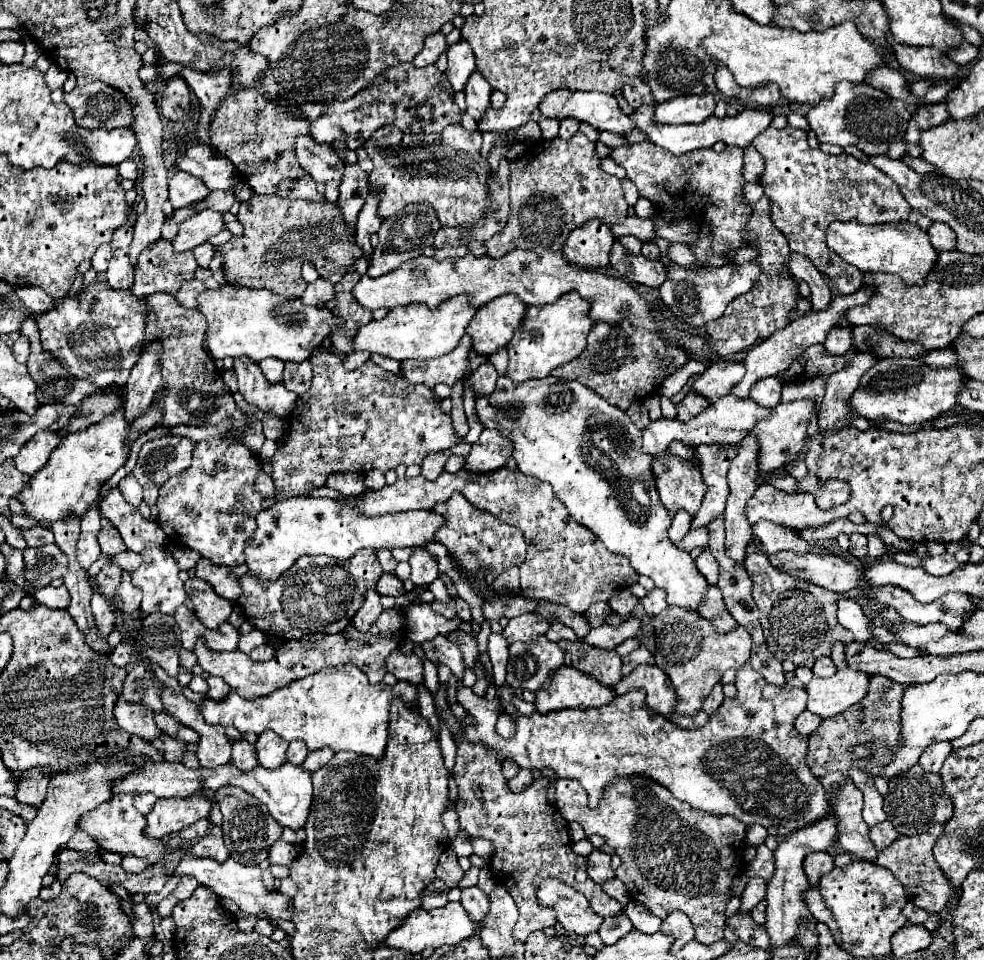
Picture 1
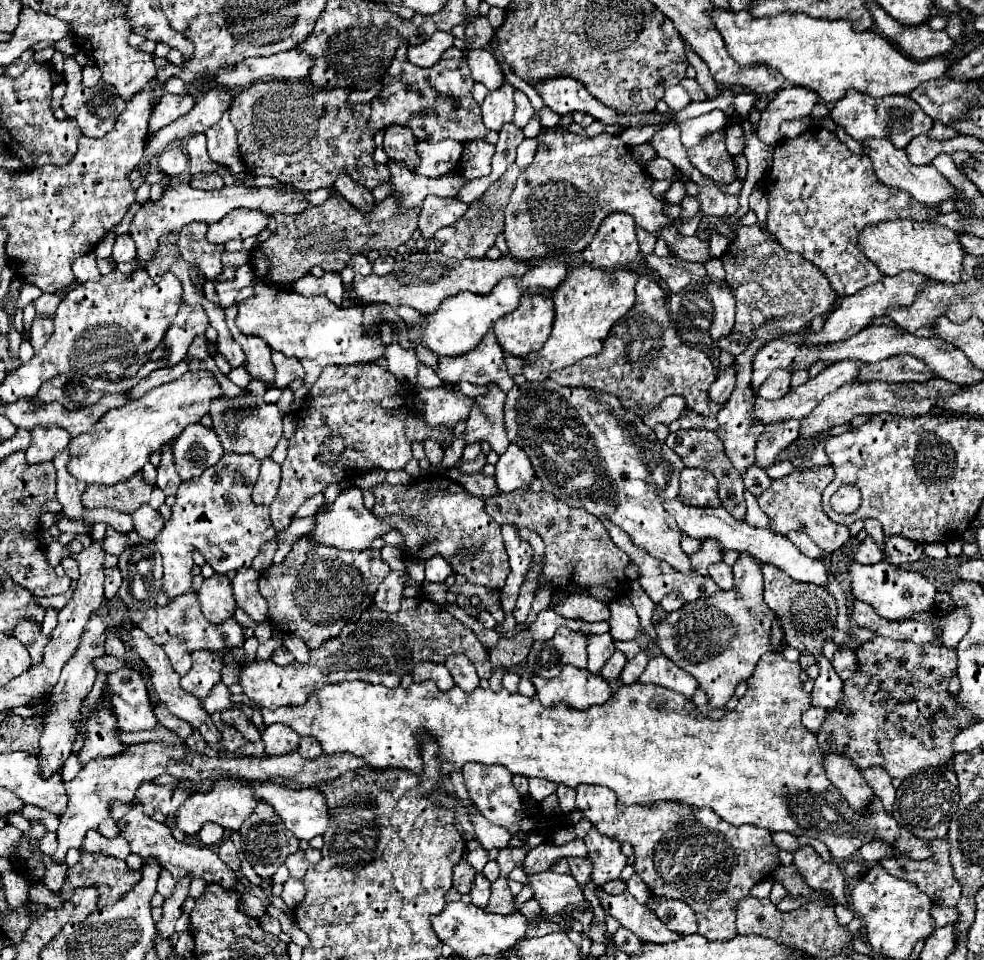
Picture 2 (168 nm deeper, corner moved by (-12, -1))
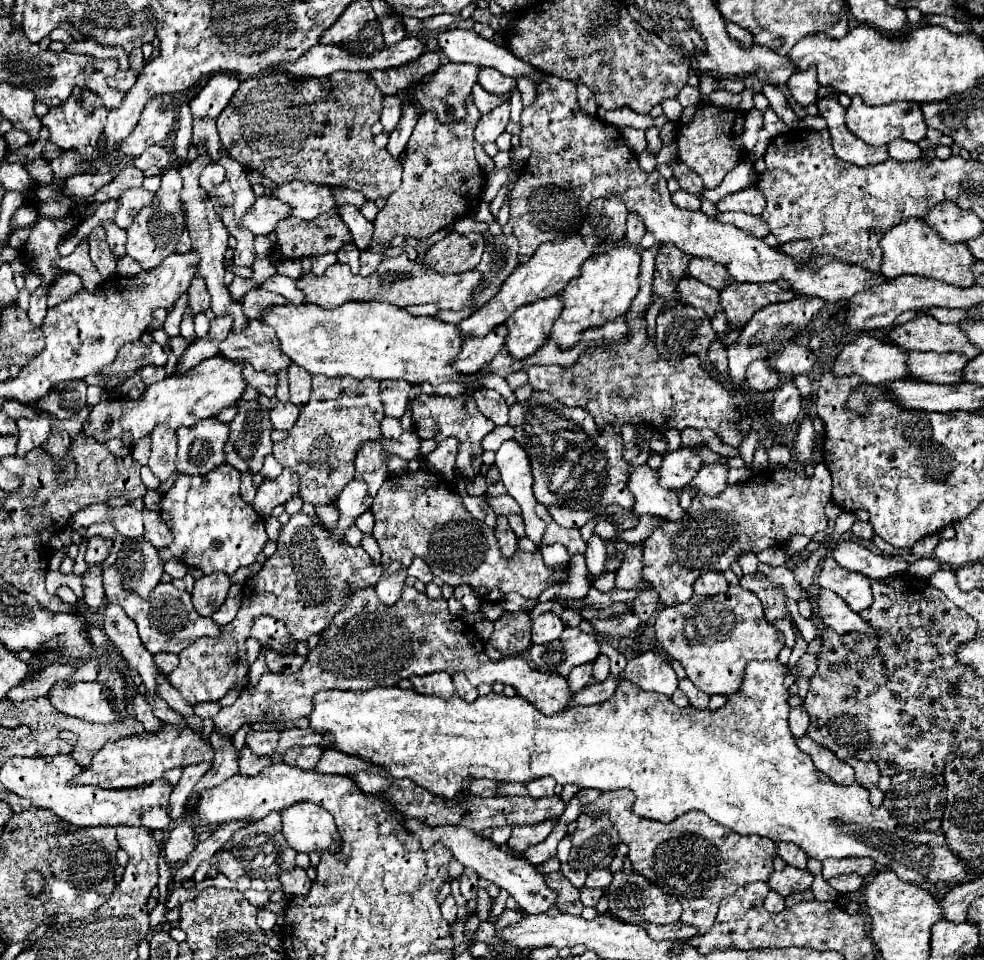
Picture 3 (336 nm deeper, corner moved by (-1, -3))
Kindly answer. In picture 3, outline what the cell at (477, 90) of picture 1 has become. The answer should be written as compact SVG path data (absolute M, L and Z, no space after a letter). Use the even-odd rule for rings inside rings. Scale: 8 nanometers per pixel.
M502 102L494 110L490 110L488 114L482 114L480 116L480 122L478 122L476 130L474 130L476 142L478 144L494 142L506 130L508 116L510 116L510 104L508 102Z

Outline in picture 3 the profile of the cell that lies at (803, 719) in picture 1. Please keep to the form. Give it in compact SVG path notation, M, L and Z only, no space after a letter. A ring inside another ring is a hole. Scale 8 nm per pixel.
M798 706L794 710L790 710L790 730L796 738L802 738L806 734L808 728L808 712L804 706Z

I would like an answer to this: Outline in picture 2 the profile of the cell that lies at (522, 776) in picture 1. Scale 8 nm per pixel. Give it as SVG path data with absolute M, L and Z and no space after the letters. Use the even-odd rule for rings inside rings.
M531 778L529 780L529 796L537 802L541 802L543 798L551 796L557 792L557 784L549 782L549 780L539 780L539 778Z

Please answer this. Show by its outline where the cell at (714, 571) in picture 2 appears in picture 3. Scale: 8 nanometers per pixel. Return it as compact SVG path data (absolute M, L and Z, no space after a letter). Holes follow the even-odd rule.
M706 572L694 582L694 594L698 596L716 596L726 592L728 582L722 572Z

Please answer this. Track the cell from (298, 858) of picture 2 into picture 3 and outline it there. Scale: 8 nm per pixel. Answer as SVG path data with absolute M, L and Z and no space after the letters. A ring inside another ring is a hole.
M296 866L294 870L280 874L280 884L282 884L284 894L286 894L288 898L294 898L294 896L298 896L298 894L306 894L306 892L310 890L310 884L312 884L312 882L310 882L306 870L300 868L300 866Z

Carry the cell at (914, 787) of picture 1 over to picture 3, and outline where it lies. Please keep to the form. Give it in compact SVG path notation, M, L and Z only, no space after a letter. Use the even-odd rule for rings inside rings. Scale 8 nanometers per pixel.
M922 770L894 776L890 790L884 794L884 808L890 812L890 816L894 816L894 820L904 824L906 830L914 832L938 832L944 814L944 804L946 804L946 786L942 774L930 774Z

